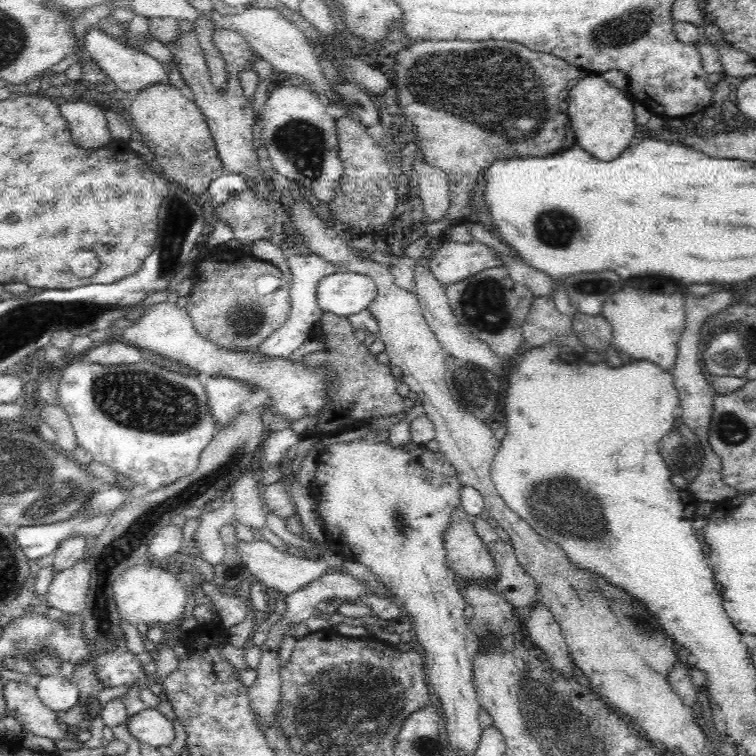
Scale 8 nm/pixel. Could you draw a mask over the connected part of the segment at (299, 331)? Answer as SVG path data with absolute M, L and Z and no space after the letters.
M290 253L287 255L287 259L290 263L290 271L292 271L292 275L289 278L291 282L290 317L278 330L275 330L268 338L265 338L260 346L257 346L257 353L265 356L265 358L288 358L294 350L300 348L300 344L309 338L314 328L318 328L324 313L317 302L317 285L324 276L342 272L336 264L331 264L324 258L314 254L300 256Z

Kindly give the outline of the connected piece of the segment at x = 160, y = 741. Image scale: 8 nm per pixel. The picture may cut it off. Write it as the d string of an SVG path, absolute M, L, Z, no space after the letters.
M155 708L144 709L128 721L128 730L138 741L159 749L170 747L175 739L173 722Z

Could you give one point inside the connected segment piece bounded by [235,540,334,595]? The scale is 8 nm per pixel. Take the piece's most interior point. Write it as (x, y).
(284, 572)

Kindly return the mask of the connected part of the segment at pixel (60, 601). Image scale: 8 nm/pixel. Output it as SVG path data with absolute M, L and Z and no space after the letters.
M84 560L76 562L68 570L54 573L45 594L47 605L69 616L78 616L87 605L89 580L90 571Z

